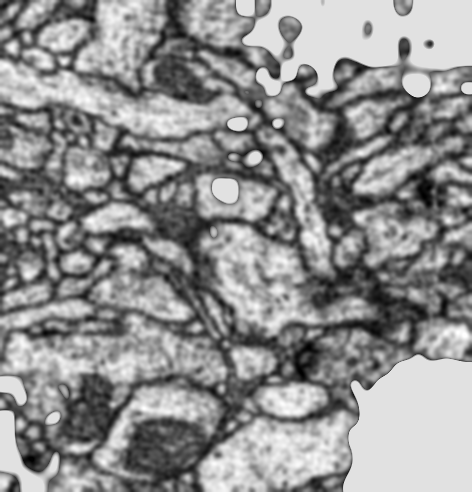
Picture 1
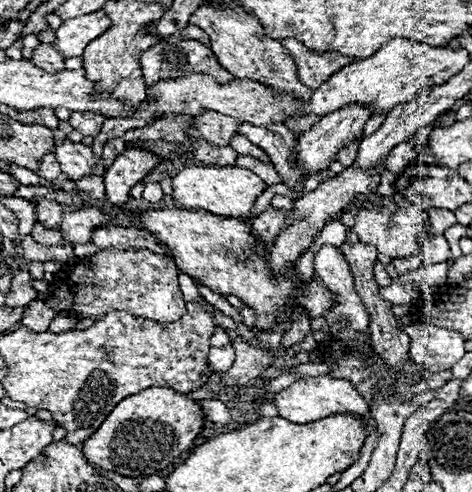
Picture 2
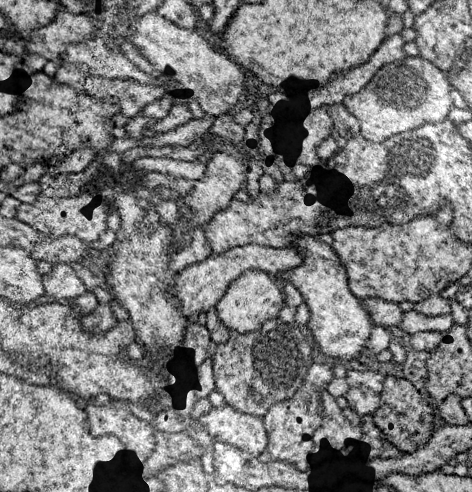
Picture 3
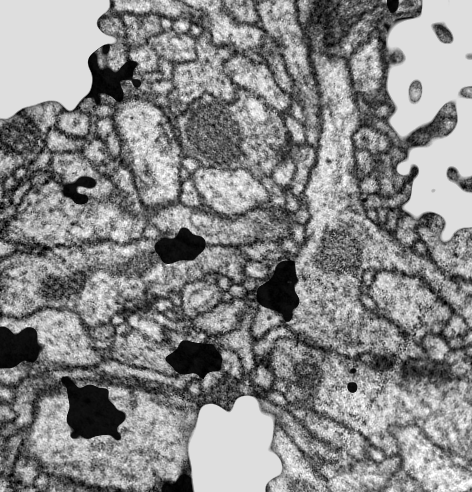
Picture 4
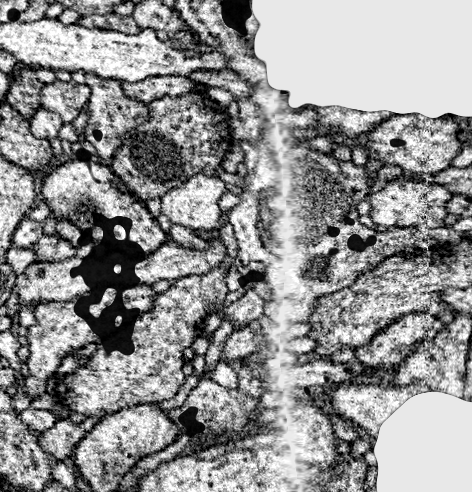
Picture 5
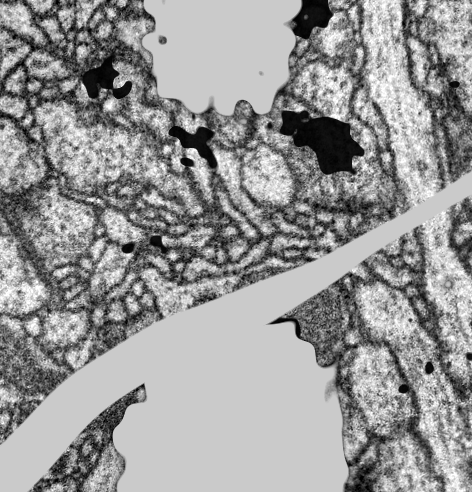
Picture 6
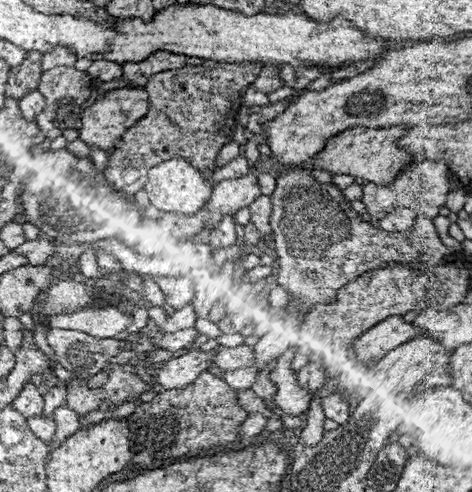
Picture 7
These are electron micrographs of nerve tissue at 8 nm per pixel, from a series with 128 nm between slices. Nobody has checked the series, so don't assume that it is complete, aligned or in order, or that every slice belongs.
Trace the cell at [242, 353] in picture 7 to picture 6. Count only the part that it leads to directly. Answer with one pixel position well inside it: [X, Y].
[109, 270]

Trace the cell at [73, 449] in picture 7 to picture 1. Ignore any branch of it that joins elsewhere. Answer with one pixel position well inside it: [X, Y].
[170, 428]

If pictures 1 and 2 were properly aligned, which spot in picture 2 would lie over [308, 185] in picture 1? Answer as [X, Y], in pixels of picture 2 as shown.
[304, 175]

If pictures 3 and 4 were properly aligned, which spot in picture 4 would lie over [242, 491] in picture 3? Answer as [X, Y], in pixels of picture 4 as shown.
[264, 21]

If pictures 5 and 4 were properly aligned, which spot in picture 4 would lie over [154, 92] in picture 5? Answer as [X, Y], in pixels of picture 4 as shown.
[244, 80]

